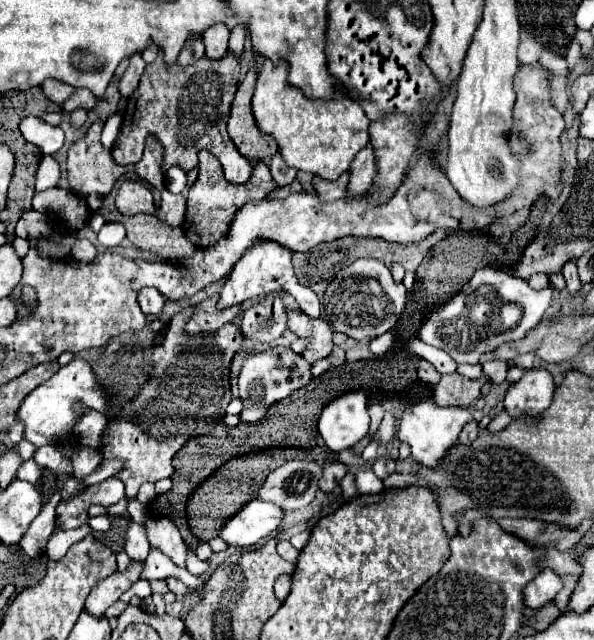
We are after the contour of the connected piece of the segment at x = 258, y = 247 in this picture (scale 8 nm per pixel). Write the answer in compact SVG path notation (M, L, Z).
M256 240L254 246L244 252L244 256L238 260L238 264L232 270L232 274L228 276L228 282L222 288L222 292L220 292L218 308L228 308L228 306L236 306L236 304L254 300L254 298L262 298L262 296L266 296L270 292L278 292L282 288L282 290L290 292L296 298L296 302L300 304L300 308L308 316L318 318L320 316L318 296L316 296L314 290L304 288L304 286L300 286L296 282L290 260L292 260L292 252L288 252L288 248L284 248L284 246L280 246L280 244L272 242L272 240Z

